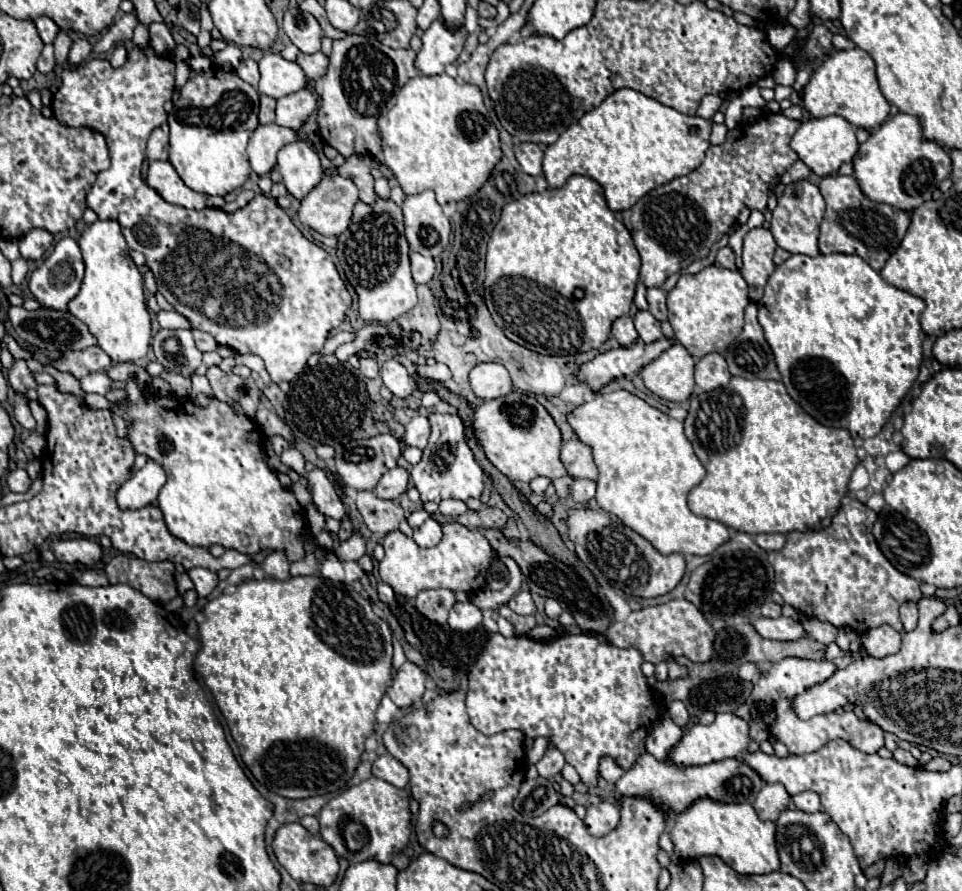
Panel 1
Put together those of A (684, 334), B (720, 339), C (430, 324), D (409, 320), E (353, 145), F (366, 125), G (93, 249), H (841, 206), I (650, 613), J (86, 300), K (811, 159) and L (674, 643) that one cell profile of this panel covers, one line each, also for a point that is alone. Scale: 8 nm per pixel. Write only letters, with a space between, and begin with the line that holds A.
A B
C D
E F
G J
H
I L
K

